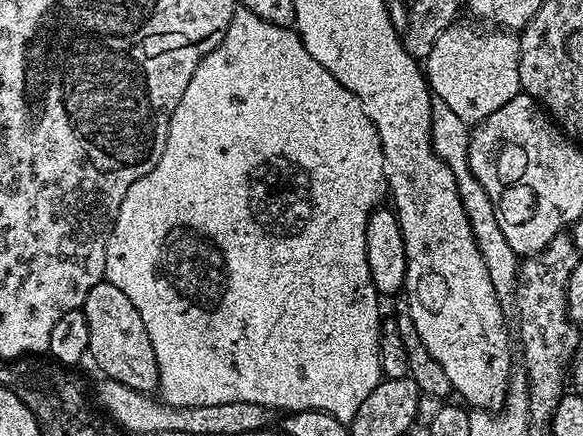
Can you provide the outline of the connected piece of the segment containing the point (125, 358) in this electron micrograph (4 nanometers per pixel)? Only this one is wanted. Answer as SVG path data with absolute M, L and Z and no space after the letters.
M103 281L87 293L83 308L89 326L88 358L102 371L105 379L114 379L136 391L153 393L158 390L161 378L157 368L155 349L151 349L151 337L139 309L131 305L131 297L116 285Z

